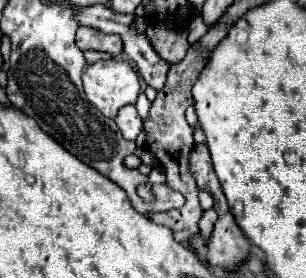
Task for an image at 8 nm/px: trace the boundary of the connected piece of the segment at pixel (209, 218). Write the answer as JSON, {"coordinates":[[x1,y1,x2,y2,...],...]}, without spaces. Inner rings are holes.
{"coordinates":[[206,210,206,212,202,214,202,218,200,218,200,224,198,224,198,226,200,226,200,234,204,236,204,240,208,240,214,222,216,222,216,212,214,212,214,210]]}

